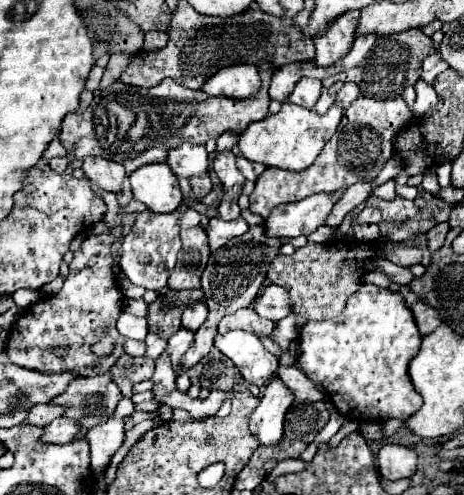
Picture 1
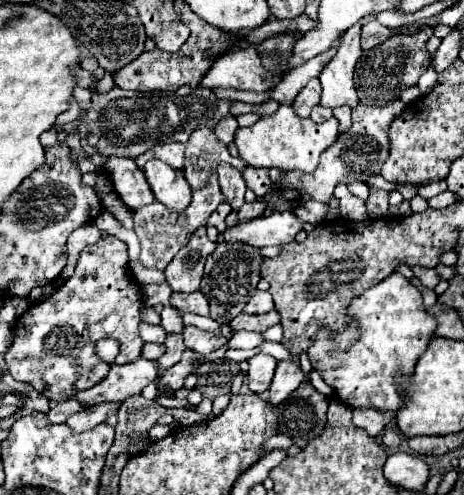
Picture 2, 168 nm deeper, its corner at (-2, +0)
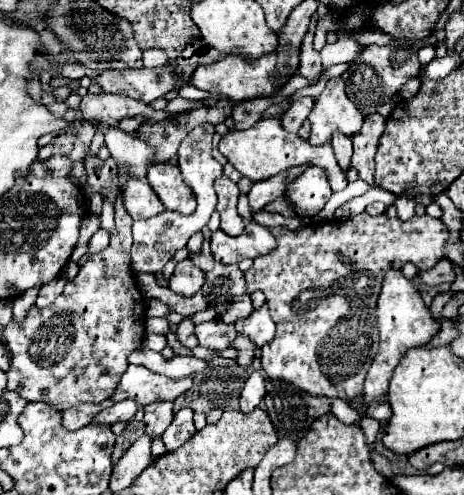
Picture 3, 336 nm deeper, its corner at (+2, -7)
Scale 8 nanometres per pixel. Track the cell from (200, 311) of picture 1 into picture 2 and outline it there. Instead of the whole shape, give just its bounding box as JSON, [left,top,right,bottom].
[171,293,209,315]

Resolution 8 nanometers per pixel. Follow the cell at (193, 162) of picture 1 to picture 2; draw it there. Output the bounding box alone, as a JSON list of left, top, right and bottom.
[135,143,185,169]

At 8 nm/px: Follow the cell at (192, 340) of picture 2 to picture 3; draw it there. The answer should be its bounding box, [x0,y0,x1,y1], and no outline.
[195,318,237,350]

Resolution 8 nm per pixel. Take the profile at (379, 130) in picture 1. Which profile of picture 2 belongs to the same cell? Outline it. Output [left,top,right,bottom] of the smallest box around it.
[263,99,405,207]

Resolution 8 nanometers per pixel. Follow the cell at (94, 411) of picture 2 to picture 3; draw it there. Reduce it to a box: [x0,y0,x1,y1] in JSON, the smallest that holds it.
[93,400,139,424]

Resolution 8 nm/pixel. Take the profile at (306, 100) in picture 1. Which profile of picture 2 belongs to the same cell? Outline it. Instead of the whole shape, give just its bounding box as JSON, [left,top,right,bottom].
[293,77,321,117]

